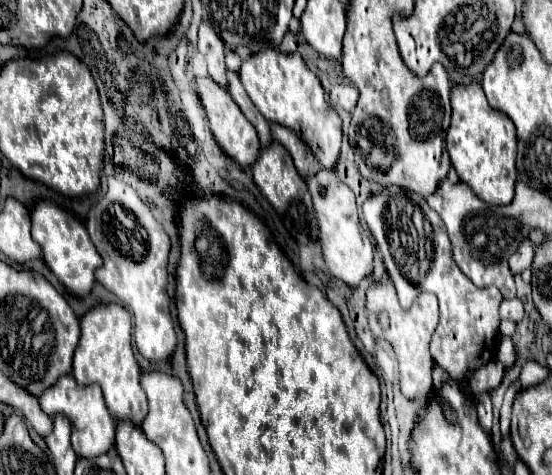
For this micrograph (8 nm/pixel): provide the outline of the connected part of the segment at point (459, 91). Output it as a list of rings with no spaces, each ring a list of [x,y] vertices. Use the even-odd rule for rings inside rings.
[[[480,84],[452,88],[452,122],[446,132],[446,148],[462,182],[486,204],[510,204],[516,184],[516,128],[506,114],[492,110]]]

